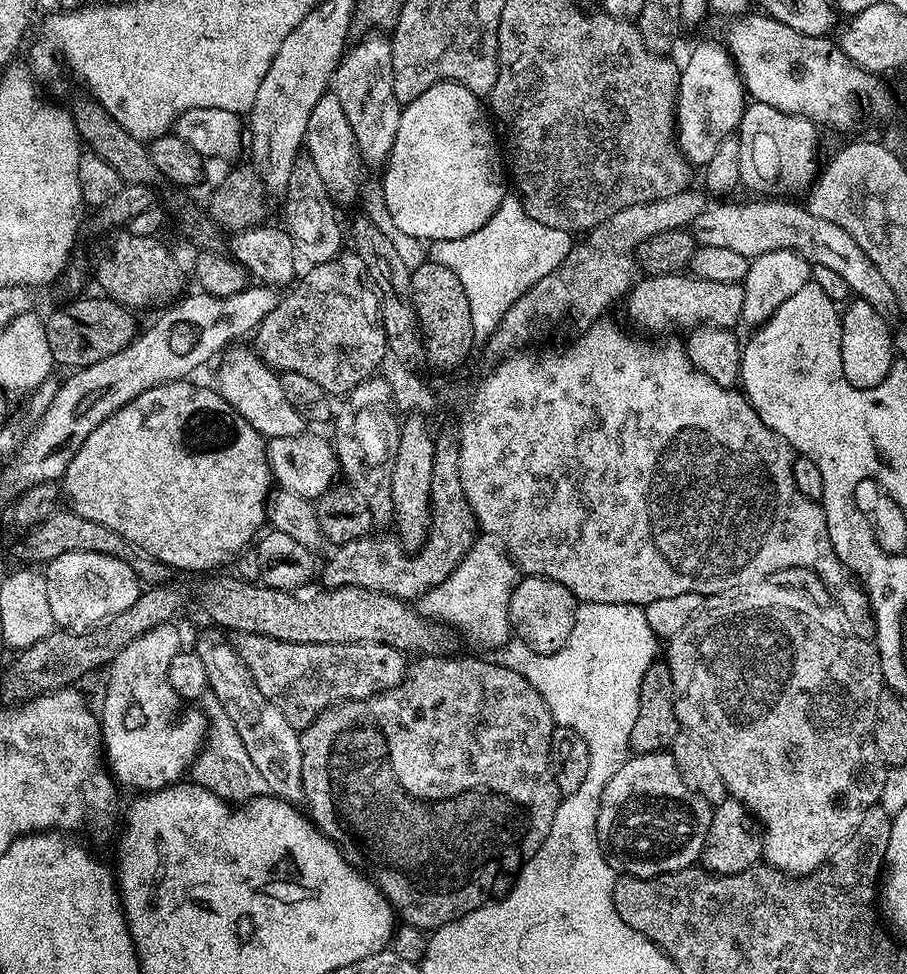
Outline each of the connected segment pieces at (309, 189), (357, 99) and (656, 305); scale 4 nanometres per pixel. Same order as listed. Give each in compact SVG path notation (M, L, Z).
M306 154L294 158L294 166L290 169L290 182L286 182L282 200L284 200L282 224L292 235L295 253L301 261L308 260L309 265L322 264L340 255L346 244L346 232L345 229L344 232L340 229L340 220L336 217L338 206L330 198L326 184L318 175L318 170L314 167L314 158Z
M368 34L365 40L360 40L351 45L345 51L344 56L340 60L339 66L336 67L336 73L332 75L332 83L330 85L331 91L342 102L342 111L346 113L346 122L350 122L350 130L354 130L354 138L356 139L356 145L360 151L361 161L365 165L368 164L372 168L379 169L381 166L387 164L388 155L392 153L392 147L394 146L394 138L398 134L398 122L400 121L400 113L402 111L402 105L398 102L398 98L394 98L394 74L392 73L392 41L387 35L384 34Z
M673 274L637 279L626 297L626 305L629 318L648 332L666 331L668 320L685 330L701 325L735 329L742 321L743 297L743 283L710 282L691 274Z

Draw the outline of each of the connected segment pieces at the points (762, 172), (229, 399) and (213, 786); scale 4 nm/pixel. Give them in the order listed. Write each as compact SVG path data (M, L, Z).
M755 102L749 103L745 107L742 118L740 119L740 127L738 129L738 135L740 137L740 182L746 189L749 188L752 194L761 194L770 198L796 198L801 194L807 193L811 189L812 185L816 183L816 177L818 175L818 164L816 168L816 151L820 148L820 136L818 133L817 125L812 121L807 120L804 116L795 116L794 114L786 114L782 110L778 110L774 106L769 104L757 104Z
M251 347L248 348L232 348L221 358L218 383L220 396L265 438L301 435L305 431L306 421L302 414L298 414L298 410L294 410L294 406L290 406L290 402L286 402L279 375Z
M212 694L205 695L202 700L202 711L208 717L209 725L214 731L192 764L191 779L195 783L201 784L206 790L213 792L218 798L227 800L233 806L243 806L258 796L269 795L266 778L262 778L261 771L254 766L245 743L239 738L234 723L226 714L226 710L223 709L218 698Z

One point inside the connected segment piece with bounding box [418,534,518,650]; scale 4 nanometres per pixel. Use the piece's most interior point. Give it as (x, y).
(474, 600)

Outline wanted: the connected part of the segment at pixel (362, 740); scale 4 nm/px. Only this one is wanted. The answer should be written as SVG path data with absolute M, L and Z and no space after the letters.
M449 654L447 656L422 656L417 659L415 663L408 669L408 674L404 680L398 686L394 686L386 692L380 692L377 696L371 696L366 700L346 700L341 703L333 705L328 708L323 714L311 724L310 727L303 729L299 733L301 750L302 750L302 786L304 787L304 800L306 805L308 804L307 811L310 813L311 819L314 821L315 827L319 828L325 836L329 836L335 844L340 848L344 854L350 854L350 858L370 858L374 860L374 864L378 868L386 868L382 876L386 876L384 884L386 884L386 890L392 890L392 892L398 892L398 890L404 890L404 894L408 892L412 902L416 900L416 916L418 916L418 910L424 906L426 910L426 918L422 920L422 930L435 930L446 926L450 922L454 922L458 918L462 918L466 914L470 914L474 910L478 910L484 904L489 903L493 897L499 898L508 889L512 887L519 871L524 867L524 863L532 857L542 846L542 842L550 834L550 826L554 826L554 814L558 810L560 801L562 799L560 795L560 788L556 784L556 781L552 774L552 730L554 727L554 721L550 710L546 706L546 702L542 698L542 694L538 694L538 690L534 690L534 686L530 686L530 682L526 682L526 678L522 678L522 674L518 674L514 670L510 670L506 665L499 662L493 662L491 664L488 660L475 660L472 656L460 656L461 654Z

